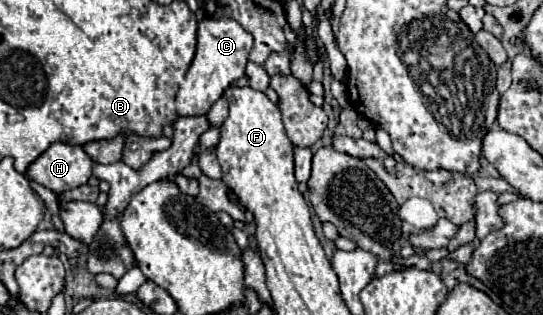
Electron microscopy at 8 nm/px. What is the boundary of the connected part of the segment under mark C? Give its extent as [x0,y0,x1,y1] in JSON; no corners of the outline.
[176,18,252,116]

